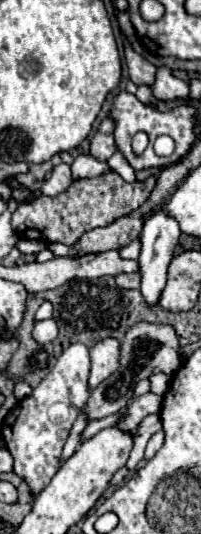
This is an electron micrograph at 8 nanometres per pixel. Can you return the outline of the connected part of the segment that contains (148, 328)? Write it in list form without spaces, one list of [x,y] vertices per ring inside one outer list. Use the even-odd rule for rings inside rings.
[[[140,322],[134,328],[130,328],[122,340],[122,362],[120,362],[118,372],[108,376],[94,390],[90,390],[90,396],[82,410],[88,420],[96,420],[96,418],[104,418],[104,416],[122,412],[126,408],[126,404],[132,400],[134,386],[138,380],[148,378],[152,372],[164,372],[164,374],[172,376],[178,372],[178,368],[180,368],[178,338],[174,334],[174,328],[168,324]]]

